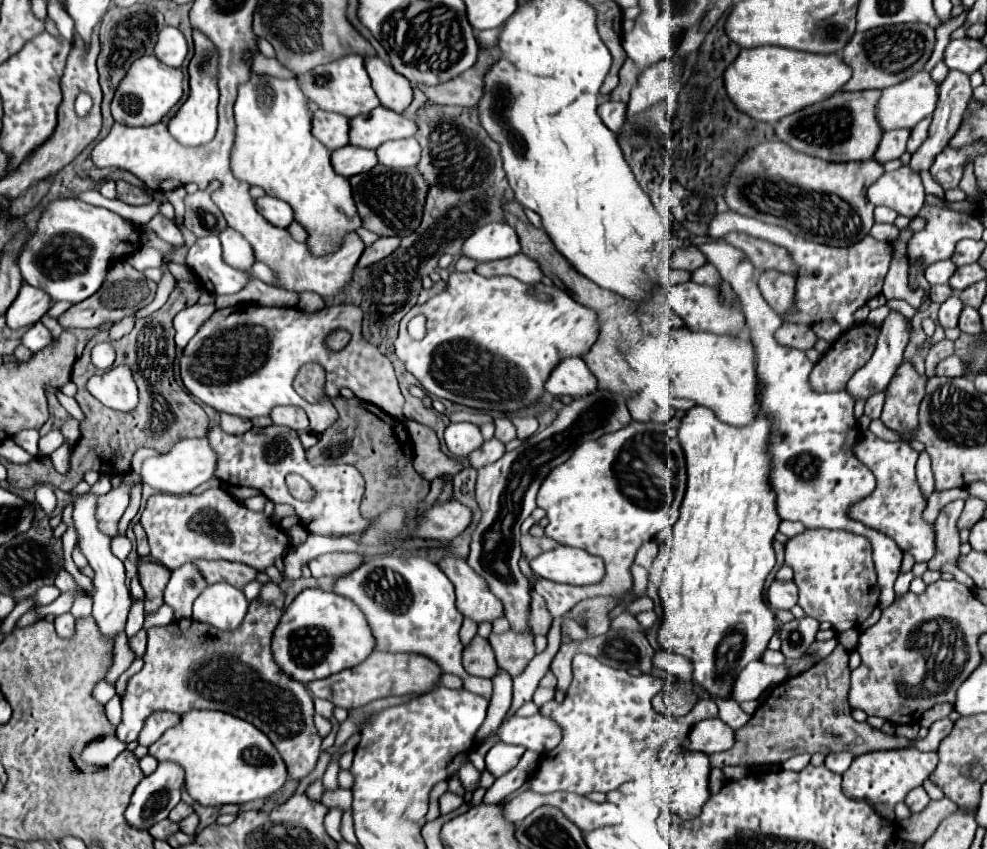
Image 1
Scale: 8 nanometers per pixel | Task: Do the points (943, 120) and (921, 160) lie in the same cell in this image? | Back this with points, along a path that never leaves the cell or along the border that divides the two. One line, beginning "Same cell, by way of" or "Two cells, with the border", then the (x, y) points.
Same cell, by way of (936, 140)

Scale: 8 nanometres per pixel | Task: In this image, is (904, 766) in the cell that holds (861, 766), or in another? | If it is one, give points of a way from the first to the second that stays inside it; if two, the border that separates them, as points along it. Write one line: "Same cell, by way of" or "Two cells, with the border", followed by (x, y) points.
Same cell, by way of (881, 758), (895, 757)

